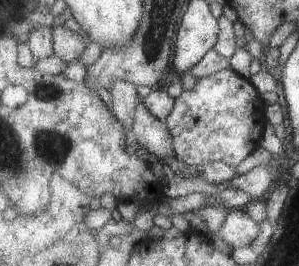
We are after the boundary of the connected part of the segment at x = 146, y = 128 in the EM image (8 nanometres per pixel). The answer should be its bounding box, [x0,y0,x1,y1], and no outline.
[132,98,179,161]

